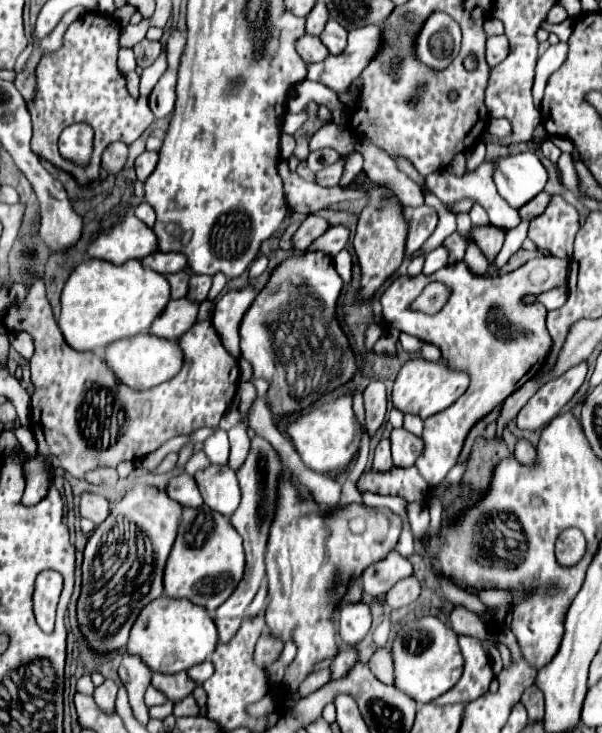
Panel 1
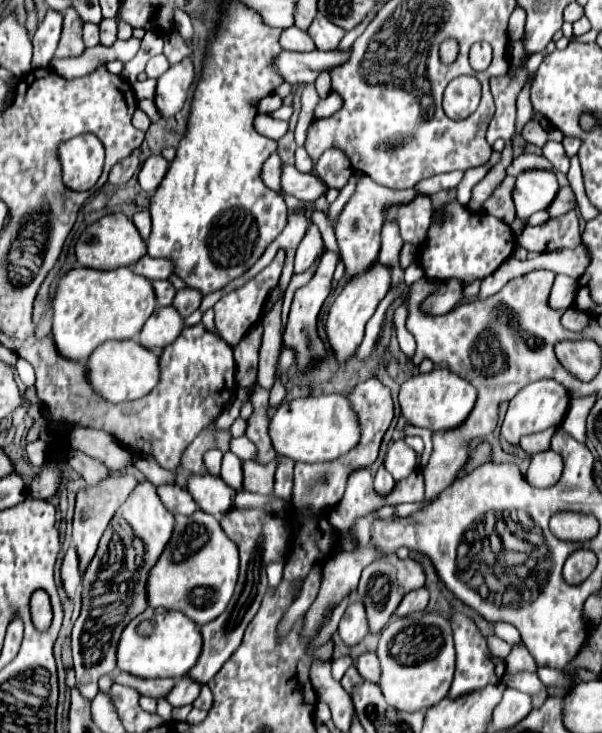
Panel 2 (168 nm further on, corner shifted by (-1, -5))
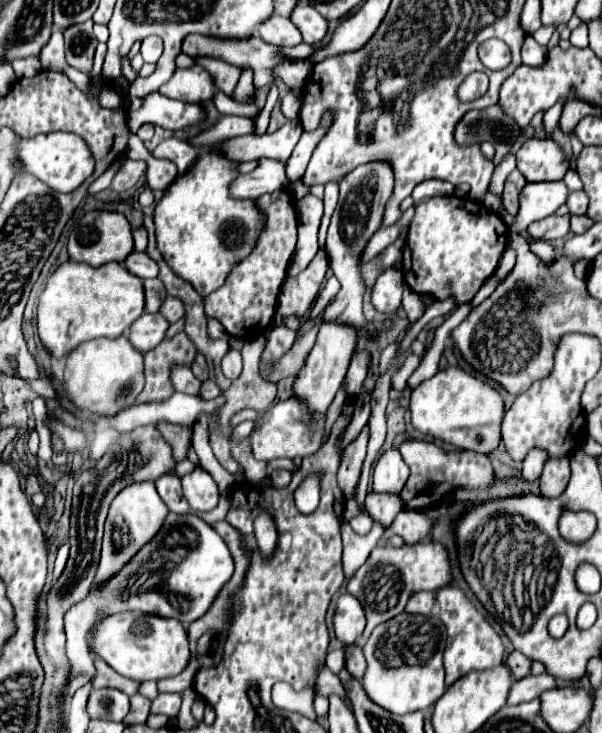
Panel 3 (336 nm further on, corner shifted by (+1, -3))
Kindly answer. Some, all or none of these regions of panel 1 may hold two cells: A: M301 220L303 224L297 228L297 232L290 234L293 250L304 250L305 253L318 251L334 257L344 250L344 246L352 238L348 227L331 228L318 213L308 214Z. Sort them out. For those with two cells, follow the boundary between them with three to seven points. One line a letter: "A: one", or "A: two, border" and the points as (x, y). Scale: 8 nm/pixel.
A: two, border (330, 228), (320, 234), (305, 250)

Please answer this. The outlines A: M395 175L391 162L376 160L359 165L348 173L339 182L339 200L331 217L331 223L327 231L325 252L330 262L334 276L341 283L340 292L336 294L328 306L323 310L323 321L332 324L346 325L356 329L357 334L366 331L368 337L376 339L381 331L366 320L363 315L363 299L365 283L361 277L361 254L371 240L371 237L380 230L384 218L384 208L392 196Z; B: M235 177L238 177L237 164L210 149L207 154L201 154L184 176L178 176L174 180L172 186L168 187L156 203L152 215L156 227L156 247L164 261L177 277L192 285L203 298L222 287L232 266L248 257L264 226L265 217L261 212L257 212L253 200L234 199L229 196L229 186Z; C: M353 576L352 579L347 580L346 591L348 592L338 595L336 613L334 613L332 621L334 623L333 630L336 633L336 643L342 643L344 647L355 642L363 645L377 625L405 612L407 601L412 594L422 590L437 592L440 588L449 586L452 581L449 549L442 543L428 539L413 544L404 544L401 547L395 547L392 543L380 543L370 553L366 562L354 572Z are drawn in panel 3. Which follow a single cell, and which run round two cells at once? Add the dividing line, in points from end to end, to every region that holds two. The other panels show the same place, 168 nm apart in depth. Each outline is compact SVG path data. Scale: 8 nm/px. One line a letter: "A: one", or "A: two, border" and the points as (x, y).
A: one
B: one
C: two, border (347, 593), (359, 603), (366, 621), (358, 642)

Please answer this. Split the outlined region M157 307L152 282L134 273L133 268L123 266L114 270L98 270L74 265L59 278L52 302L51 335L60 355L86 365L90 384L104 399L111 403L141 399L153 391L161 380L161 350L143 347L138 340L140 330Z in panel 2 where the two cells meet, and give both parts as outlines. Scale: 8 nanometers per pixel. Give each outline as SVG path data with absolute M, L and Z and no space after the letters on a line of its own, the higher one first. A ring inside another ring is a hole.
M74 265L59 278L56 296L52 302L51 335L60 355L85 364L93 351L105 341L137 340L140 330L157 307L157 297L152 282L134 273L133 268L123 266L114 270L98 270Z
M138 339L105 341L85 363L88 379L94 390L111 403L141 399L161 380L160 356L161 350L143 347Z

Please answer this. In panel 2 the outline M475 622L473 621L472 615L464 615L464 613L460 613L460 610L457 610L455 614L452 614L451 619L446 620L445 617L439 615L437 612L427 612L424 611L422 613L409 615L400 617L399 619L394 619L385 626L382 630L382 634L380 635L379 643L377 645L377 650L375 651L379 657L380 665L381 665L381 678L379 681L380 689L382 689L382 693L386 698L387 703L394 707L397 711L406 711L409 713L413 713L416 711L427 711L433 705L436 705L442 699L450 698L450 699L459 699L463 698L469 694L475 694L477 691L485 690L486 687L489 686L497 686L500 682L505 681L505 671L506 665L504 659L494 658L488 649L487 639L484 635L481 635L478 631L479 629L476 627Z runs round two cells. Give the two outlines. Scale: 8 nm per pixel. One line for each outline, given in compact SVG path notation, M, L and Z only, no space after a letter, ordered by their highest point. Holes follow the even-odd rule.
M457 610L449 619L455 644L455 675L447 698L459 699L489 686L497 686L505 681L506 665L504 659L494 658L488 649L487 639L481 635L472 615L464 615Z
M437 612L394 619L381 632L377 650L381 665L380 689L397 711L427 711L447 698L455 675L455 644L449 620Z

